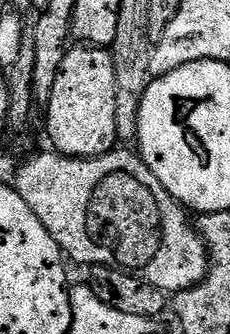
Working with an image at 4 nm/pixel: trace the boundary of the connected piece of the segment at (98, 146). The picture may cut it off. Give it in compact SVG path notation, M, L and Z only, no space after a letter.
M80 44L78 47L68 48L65 59L57 71L57 83L53 83L53 95L45 103L47 109L47 137L51 140L50 148L57 153L63 153L67 157L100 157L111 152L116 148L117 138L115 131L117 129L117 79L113 71L113 59L107 49L96 49L94 45Z

